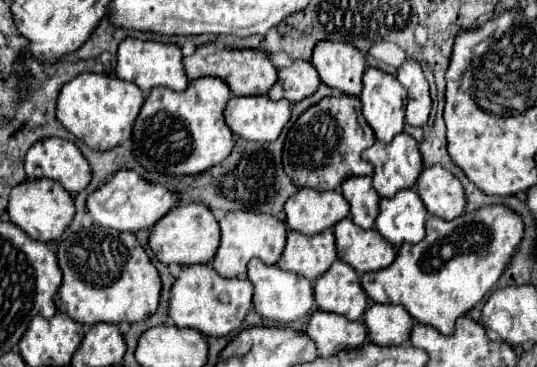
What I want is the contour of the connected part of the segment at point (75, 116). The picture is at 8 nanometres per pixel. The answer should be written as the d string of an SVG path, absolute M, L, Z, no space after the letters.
M81 73L61 87L57 99L57 119L91 149L107 151L131 137L131 127L143 101L143 93L135 83L121 81L105 73Z

